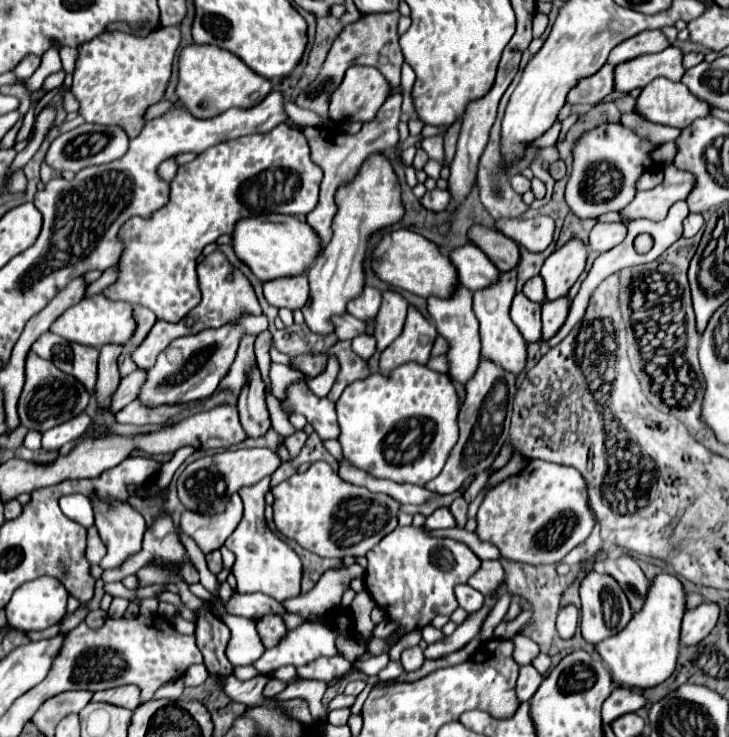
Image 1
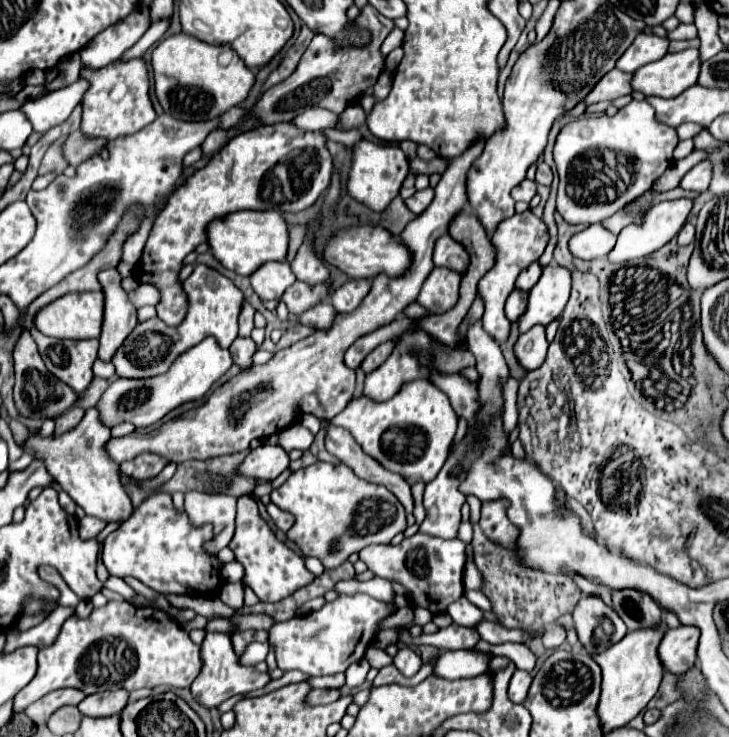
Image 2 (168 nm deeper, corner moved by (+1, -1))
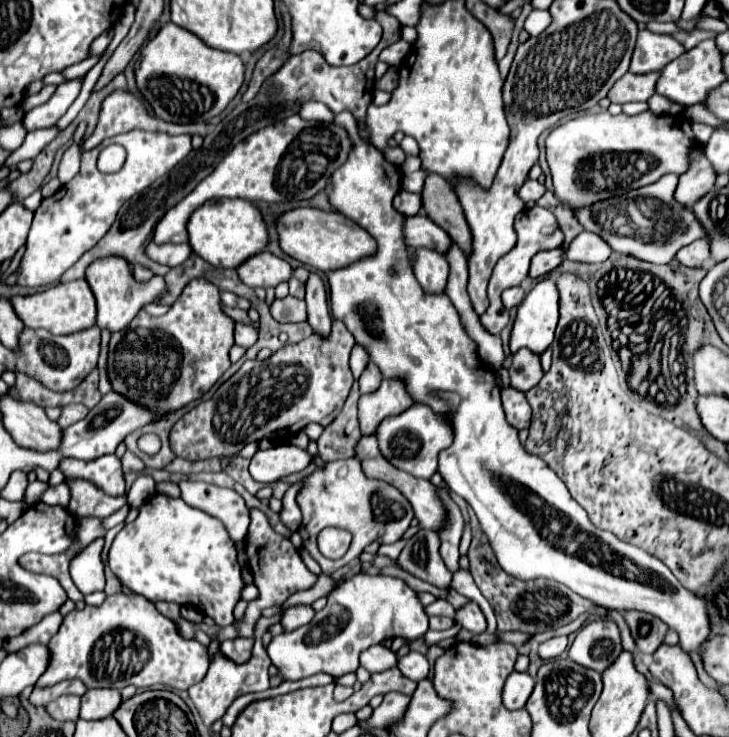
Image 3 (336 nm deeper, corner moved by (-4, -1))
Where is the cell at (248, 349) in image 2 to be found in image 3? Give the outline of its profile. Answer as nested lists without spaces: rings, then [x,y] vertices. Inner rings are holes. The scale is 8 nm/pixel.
[[[237,324],[235,326],[235,344],[241,348],[251,348],[257,342],[257,332],[251,326]]]

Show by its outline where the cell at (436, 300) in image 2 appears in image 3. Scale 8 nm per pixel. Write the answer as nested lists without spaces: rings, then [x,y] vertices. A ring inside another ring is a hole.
[[[419,248],[419,258],[415,258],[413,274],[427,294],[443,294],[449,280],[449,262],[445,256],[435,254],[435,250]]]

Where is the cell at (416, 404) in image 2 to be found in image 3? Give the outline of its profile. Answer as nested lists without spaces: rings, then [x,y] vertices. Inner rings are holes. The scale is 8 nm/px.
[[[415,402],[405,412],[391,416],[391,418],[385,418],[377,426],[375,438],[379,440],[381,454],[395,468],[405,470],[405,472],[413,474],[415,478],[429,480],[437,472],[439,452],[445,450],[447,446],[451,446],[451,442],[453,442],[453,428],[451,428],[451,422],[445,414],[437,414],[431,406]]]

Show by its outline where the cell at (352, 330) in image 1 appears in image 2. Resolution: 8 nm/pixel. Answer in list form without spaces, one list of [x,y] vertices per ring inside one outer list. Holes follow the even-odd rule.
[[[326,300],[326,302],[320,302],[318,306],[312,306],[310,310],[306,310],[302,316],[298,316],[296,320],[300,324],[306,324],[306,326],[312,326],[312,328],[328,328],[332,324],[336,316],[336,310],[332,308],[332,304]]]

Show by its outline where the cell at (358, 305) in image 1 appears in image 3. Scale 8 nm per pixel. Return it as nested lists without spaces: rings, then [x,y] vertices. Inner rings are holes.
[[[349,112],[337,114],[335,122],[339,122],[339,126],[347,130],[353,146],[347,162],[339,166],[331,176],[333,192],[329,194],[329,200],[341,214],[363,226],[377,240],[379,250],[375,256],[355,266],[329,272],[331,314],[333,318],[345,322],[351,334],[355,334],[357,344],[363,344],[367,348],[371,362],[379,366],[385,378],[405,380],[407,392],[413,396],[413,400],[427,402],[429,406],[433,406],[433,410],[443,414],[449,410],[449,404],[431,396],[431,392],[449,390],[461,396],[461,404],[453,414],[455,438],[453,444],[443,450],[443,454],[439,454],[439,474],[447,482],[449,490],[465,498],[465,502],[475,510],[501,568],[519,580],[547,578],[561,582],[599,606],[649,612],[657,618],[663,618],[663,622],[679,634],[679,644],[685,652],[701,652],[703,644],[713,636],[705,598],[681,586],[673,572],[659,558],[651,556],[645,550],[639,550],[629,542],[621,542],[611,532],[595,528],[587,512],[569,494],[561,478],[539,456],[525,452],[517,438],[517,430],[505,418],[505,410],[501,406],[501,390],[495,384],[493,372],[489,372],[475,354],[475,342],[467,338],[467,332],[459,322],[459,314],[455,306],[451,306],[447,294],[433,296],[423,292],[413,272],[407,270],[407,262],[403,262],[403,258],[395,258],[395,254],[399,254],[399,246],[403,246],[405,220],[405,216],[393,208],[393,198],[401,190],[401,168],[389,162],[381,150],[377,150],[371,142],[359,136],[357,122]]]

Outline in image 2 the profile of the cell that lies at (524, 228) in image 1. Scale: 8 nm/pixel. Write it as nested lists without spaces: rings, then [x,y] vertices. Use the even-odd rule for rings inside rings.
[[[530,210],[522,212],[522,214],[514,214],[512,218],[506,218],[498,224],[496,232],[492,234],[492,244],[496,250],[496,260],[494,266],[490,268],[490,272],[486,272],[480,282],[478,282],[478,294],[484,298],[484,316],[482,316],[482,324],[484,330],[496,338],[498,342],[504,342],[510,334],[510,320],[504,316],[504,302],[508,298],[508,294],[514,290],[514,282],[518,278],[518,274],[534,260],[538,260],[548,244],[548,230],[546,224],[542,222],[542,218],[534,216]]]

